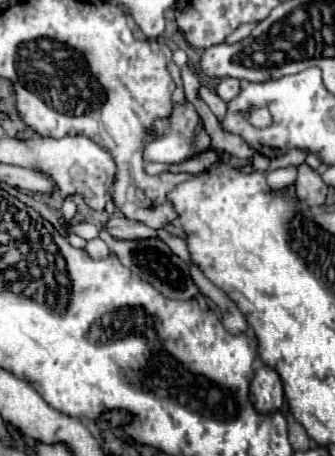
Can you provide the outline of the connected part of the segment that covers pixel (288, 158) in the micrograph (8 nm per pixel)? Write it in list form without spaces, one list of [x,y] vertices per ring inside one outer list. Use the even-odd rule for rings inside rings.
[[[293,148],[293,150],[289,150],[289,152],[285,152],[283,156],[279,156],[279,158],[275,158],[275,160],[271,160],[271,166],[269,166],[269,170],[275,170],[275,168],[285,168],[285,166],[299,166],[299,164],[303,164],[305,162],[305,158],[309,156],[309,152],[307,150],[303,150],[303,148]]]

